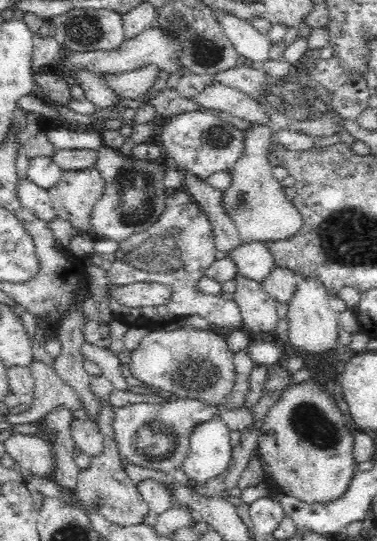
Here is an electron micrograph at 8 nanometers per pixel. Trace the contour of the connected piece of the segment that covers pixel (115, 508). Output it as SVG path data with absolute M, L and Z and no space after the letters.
M103 375L90 376L89 388L101 400L101 411L97 417L97 424L105 437L104 445L102 453L92 458L87 468L79 470L73 496L78 501L78 505L83 505L84 509L103 515L105 519L117 525L143 524L143 517L150 512L149 504L142 498L138 487L131 482L125 468L123 469L121 466L121 458L118 457L118 447L114 438L112 421L115 407L108 403L108 399L115 388L111 381Z

